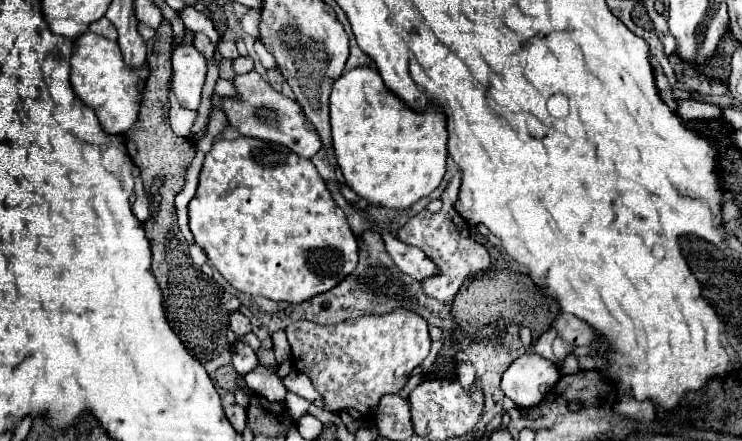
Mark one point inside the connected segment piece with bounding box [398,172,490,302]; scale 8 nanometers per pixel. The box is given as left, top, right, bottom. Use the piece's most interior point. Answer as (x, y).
(443, 237)

